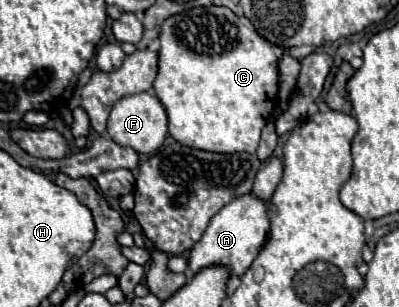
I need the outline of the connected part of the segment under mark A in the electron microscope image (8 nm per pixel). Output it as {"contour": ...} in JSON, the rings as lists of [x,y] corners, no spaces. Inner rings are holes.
{"contour":[[[252,192],[238,196],[210,220],[202,240],[190,250],[188,268],[198,272],[204,266],[224,264],[232,268],[232,278],[238,278],[242,276],[242,272],[246,272],[246,268],[250,268],[250,264],[262,250],[268,230],[270,216],[266,216],[266,200],[258,200],[258,196],[254,196]]]}

